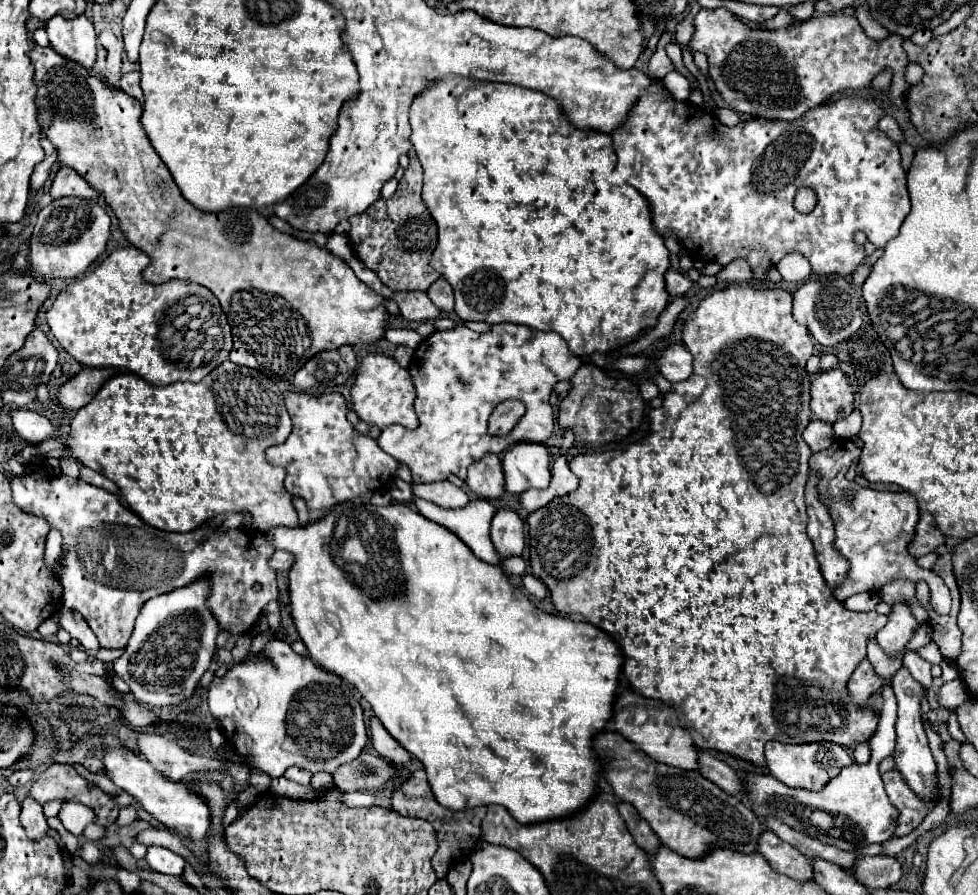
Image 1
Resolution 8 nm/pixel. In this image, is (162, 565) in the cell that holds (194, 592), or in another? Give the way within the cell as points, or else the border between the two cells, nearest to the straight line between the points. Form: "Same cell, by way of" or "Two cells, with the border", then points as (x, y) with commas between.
Two cells, with the border (156, 596), (186, 587), (189, 583), (195, 582), (195, 579), (208, 576), (212, 581), (212, 591), (207, 605), (213, 613)

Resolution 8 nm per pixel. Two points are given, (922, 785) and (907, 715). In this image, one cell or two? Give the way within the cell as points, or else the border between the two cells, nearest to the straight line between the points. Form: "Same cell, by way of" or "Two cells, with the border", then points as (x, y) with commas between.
Same cell, by way of (912, 776), (908, 746)

